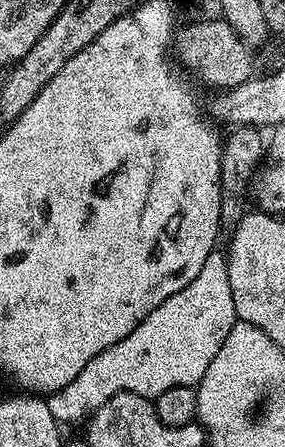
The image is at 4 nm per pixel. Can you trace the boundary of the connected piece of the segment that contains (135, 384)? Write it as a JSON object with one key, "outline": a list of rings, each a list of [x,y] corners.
{"outline":[[[217,250],[206,258],[190,286],[178,290],[178,294],[170,294],[162,306],[154,306],[122,342],[114,342],[114,346],[102,350],[98,358],[90,358],[74,382],[51,393],[47,397],[50,414],[67,426],[91,416],[119,392],[154,398],[162,394],[162,390],[170,390],[170,386],[196,386],[236,321],[228,257]]]}

